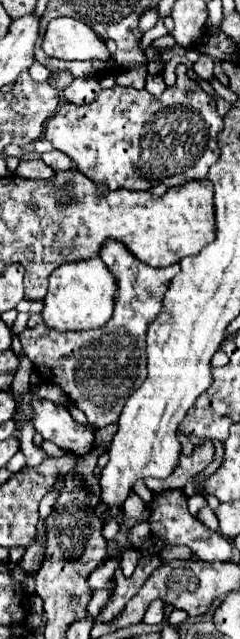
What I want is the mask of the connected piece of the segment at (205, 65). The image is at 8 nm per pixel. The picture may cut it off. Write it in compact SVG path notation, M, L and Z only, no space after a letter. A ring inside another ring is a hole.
M201 54L197 58L197 62L193 64L193 70L203 78L203 80L211 80L213 76L213 66L215 66L217 58L215 56L209 56L209 54Z

